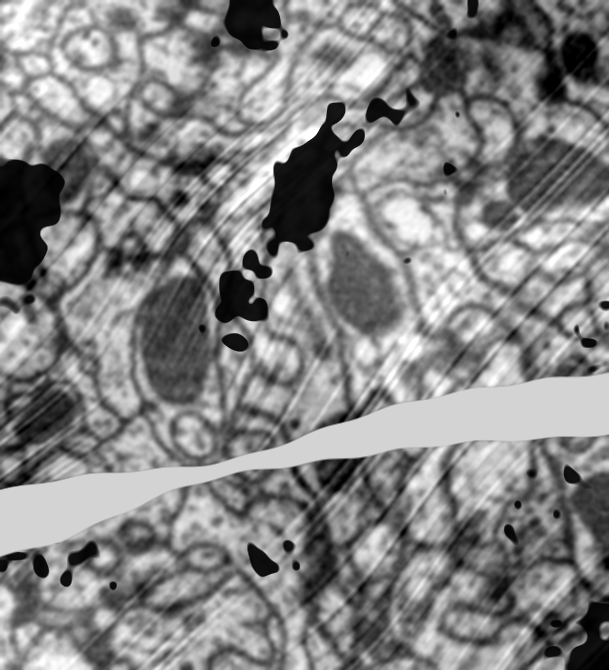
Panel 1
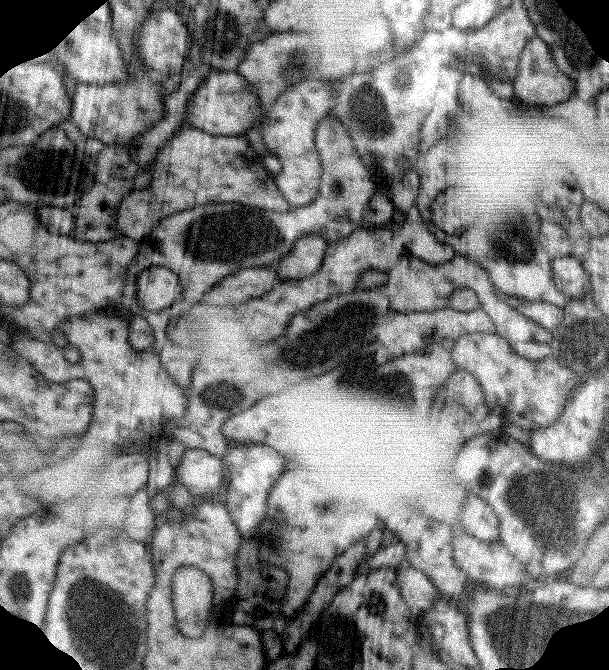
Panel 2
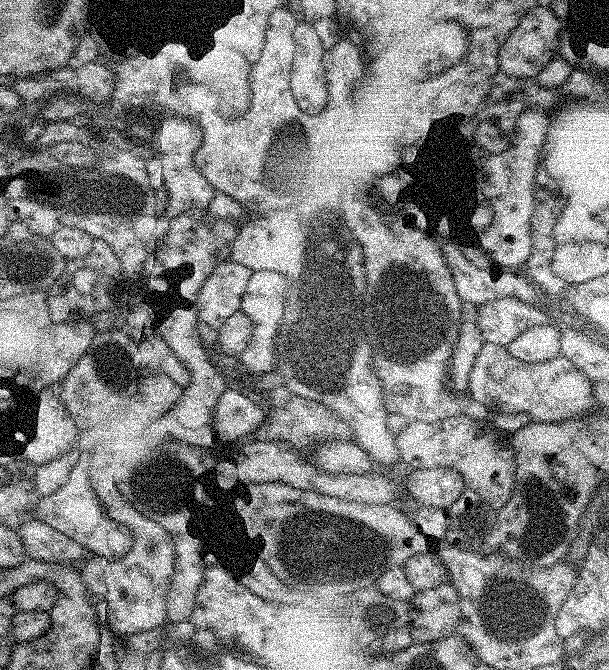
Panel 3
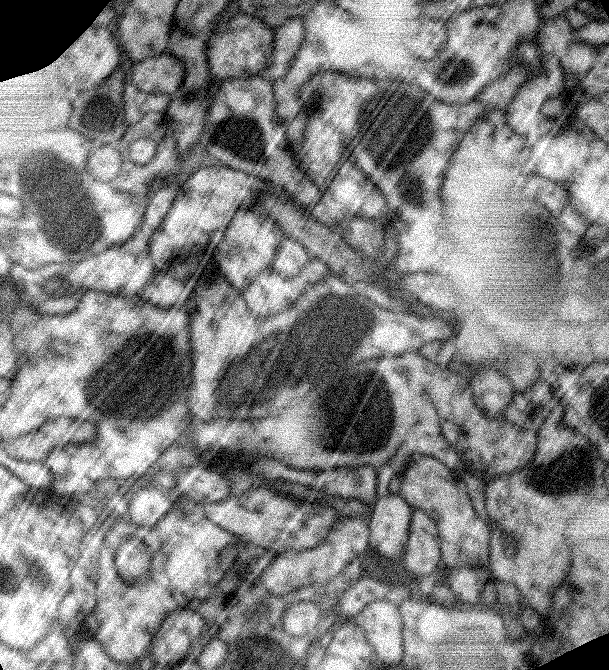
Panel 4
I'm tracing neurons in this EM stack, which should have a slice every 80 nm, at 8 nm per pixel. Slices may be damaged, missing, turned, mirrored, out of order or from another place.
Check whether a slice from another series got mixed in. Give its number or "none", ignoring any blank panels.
none

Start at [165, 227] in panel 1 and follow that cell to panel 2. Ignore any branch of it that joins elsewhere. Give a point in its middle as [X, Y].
[386, 123]

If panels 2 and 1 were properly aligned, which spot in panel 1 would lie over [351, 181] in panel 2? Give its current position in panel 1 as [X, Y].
[183, 188]

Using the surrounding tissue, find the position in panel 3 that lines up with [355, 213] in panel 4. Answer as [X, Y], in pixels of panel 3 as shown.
[210, 412]

